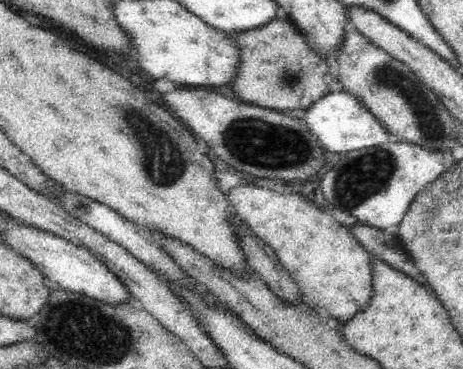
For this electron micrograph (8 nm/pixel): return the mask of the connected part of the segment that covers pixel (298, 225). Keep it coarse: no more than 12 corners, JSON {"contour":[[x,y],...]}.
{"contour":[[233,187],[234,213],[309,304],[341,325],[373,265],[349,227],[297,193]]}

